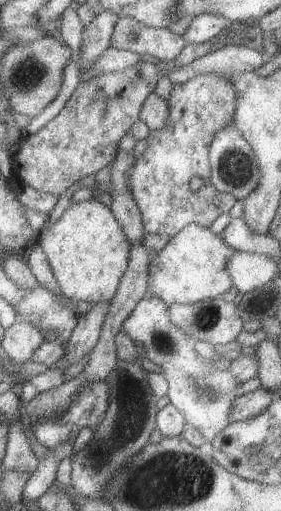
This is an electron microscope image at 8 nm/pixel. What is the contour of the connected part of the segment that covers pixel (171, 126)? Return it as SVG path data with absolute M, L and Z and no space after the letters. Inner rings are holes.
M207 73L195 75L183 85L173 84L167 101L169 123L159 131L149 131L147 149L135 159L129 175L129 189L140 209L145 233L173 237L189 224L211 227L219 215L229 213L235 205L234 195L217 191L209 182L209 149L217 131L233 119L237 93L228 76ZM195 176L205 181L198 191L189 186Z

